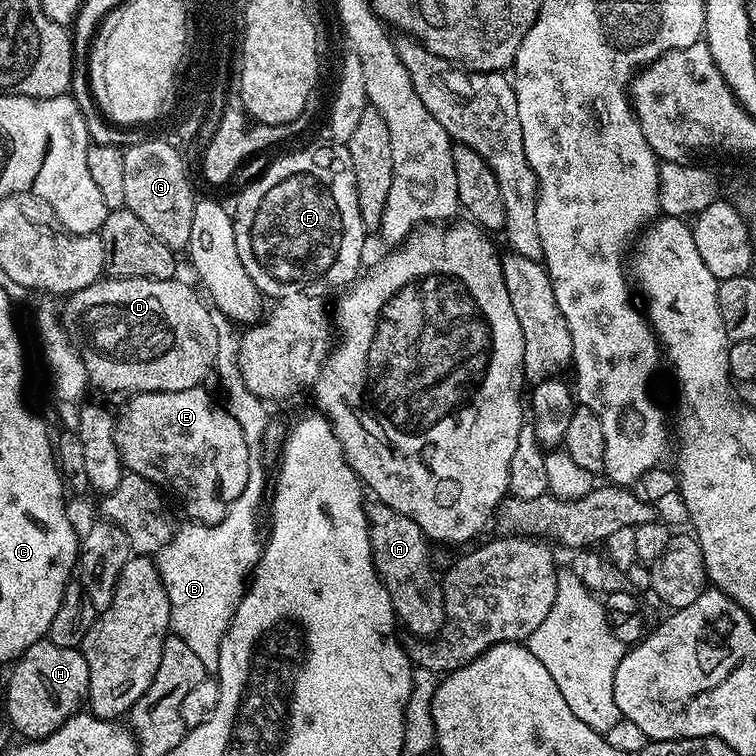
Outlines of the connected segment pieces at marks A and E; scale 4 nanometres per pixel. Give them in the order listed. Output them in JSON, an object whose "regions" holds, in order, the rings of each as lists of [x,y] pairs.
{"regions":[[[[372,502],[367,505],[367,509],[372,561],[390,594],[397,621],[403,627],[405,624],[413,632],[413,637],[435,637],[446,623],[444,589],[428,565],[429,545],[424,531],[413,520],[406,518],[406,514],[385,504]]],[[[197,386],[181,392],[141,392],[127,401],[124,413],[116,416],[116,445],[120,460],[127,471],[138,474],[173,492],[180,499],[189,521],[197,524],[217,524],[230,510],[234,498],[246,490],[248,451],[246,438],[238,430],[238,422],[228,413],[223,403],[212,401],[208,392]]]]}

